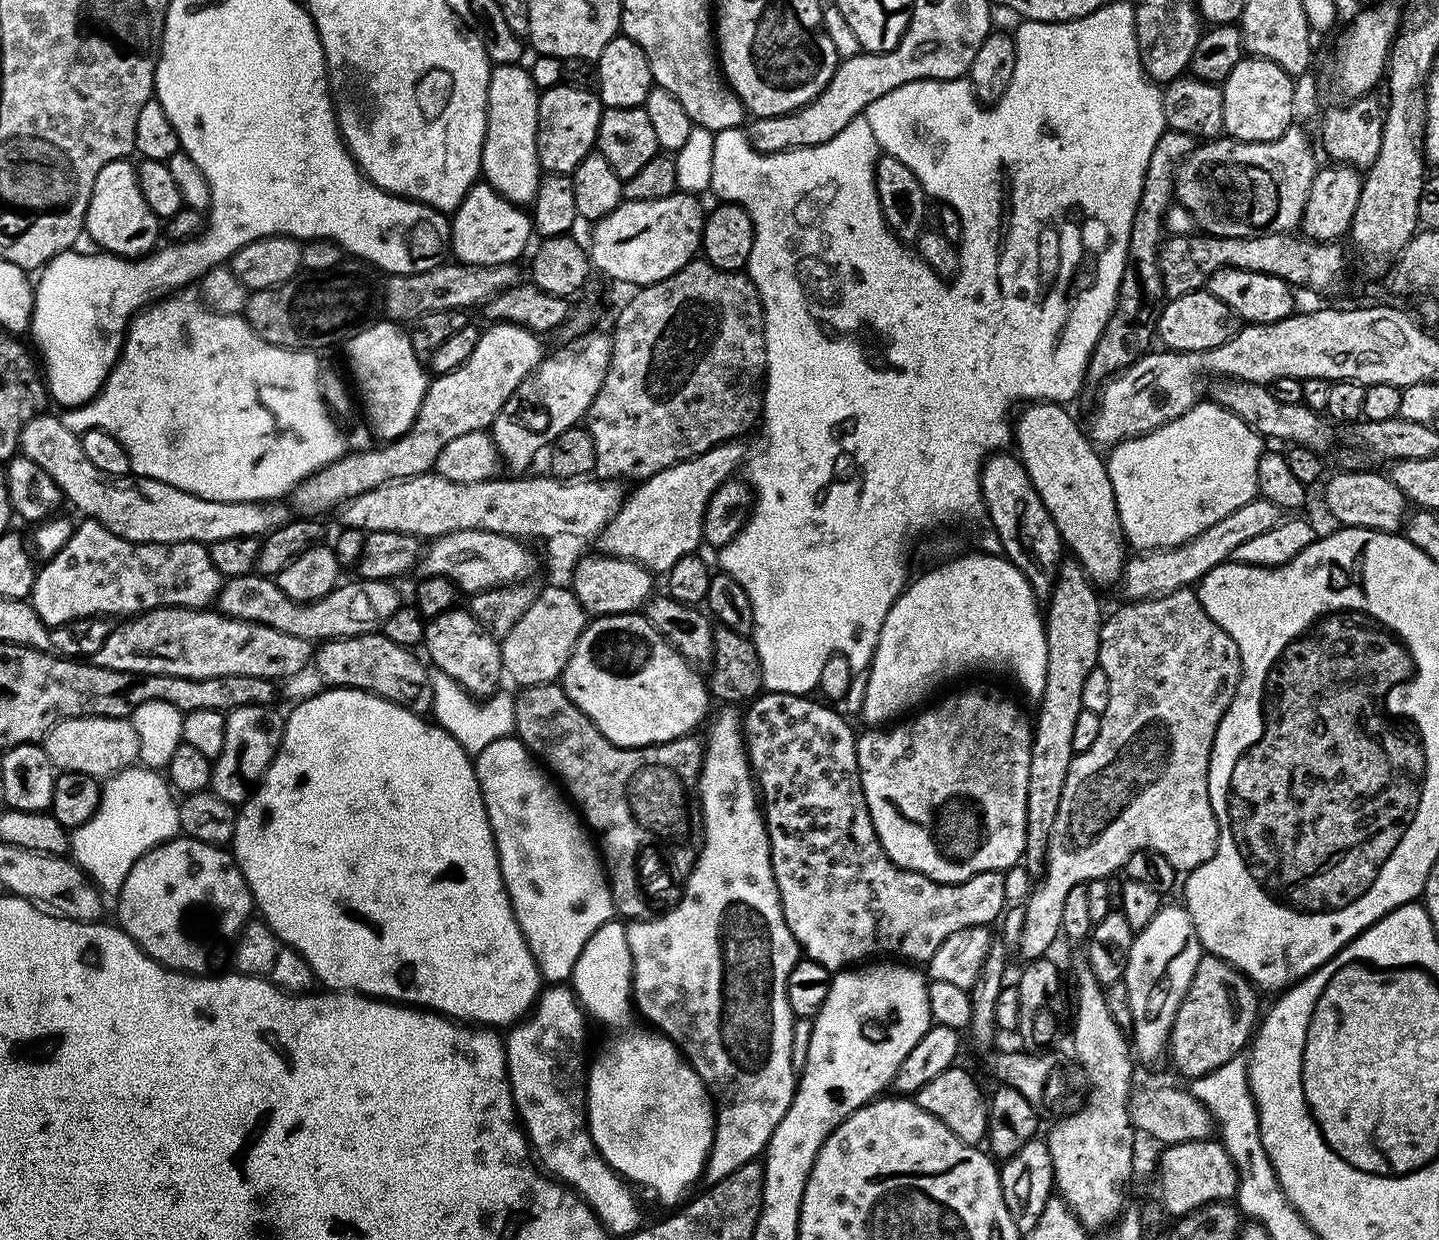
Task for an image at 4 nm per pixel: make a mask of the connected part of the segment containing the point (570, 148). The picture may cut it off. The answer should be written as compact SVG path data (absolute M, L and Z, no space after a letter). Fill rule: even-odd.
M561 82L539 93L538 102L538 162L545 173L571 174L596 148L602 105L595 91L571 88Z

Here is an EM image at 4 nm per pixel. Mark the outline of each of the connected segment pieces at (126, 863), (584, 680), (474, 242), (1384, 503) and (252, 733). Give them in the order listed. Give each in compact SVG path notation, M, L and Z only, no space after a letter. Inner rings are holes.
M133 766L115 772L100 784L100 805L97 806L95 814L82 826L71 829L70 856L101 893L116 894L119 893L122 882L126 880L126 874L130 874L134 862L138 862L138 858L142 858L159 844L176 839L179 835L181 835L180 806L167 779L159 771Z
M627 612L613 616L598 616L585 623L582 634L570 654L562 673L564 692L590 718L597 730L611 744L623 748L648 748L652 744L665 744L695 733L696 727L708 712L710 688L699 676L697 669L642 614Z
M486 182L472 185L464 201L454 210L450 223L452 226L450 252L461 264L498 266L519 261L518 258L523 254L528 239L533 239L534 236L531 215L521 205L511 204Z
M1340 470L1337 476L1329 475L1324 488L1324 504L1328 512L1345 528L1372 528L1376 532L1399 533L1406 523L1406 501L1402 490L1392 480L1391 475L1380 472L1360 472L1361 470Z
M247 704L228 709L224 717L226 742L222 742L222 754L212 761L210 785L210 791L222 798L222 802L233 806L243 805L250 795L250 789L264 779L265 772L272 765L276 749L284 736L285 722L285 717L279 716L274 709L267 704Z

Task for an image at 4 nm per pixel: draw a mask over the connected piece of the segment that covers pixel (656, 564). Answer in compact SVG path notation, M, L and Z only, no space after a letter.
M739 439L729 440L726 444L719 444L710 450L696 456L693 460L683 460L681 464L670 466L647 480L637 483L636 488L625 499L623 506L614 514L614 518L605 526L598 537L599 551L609 556L626 558L635 564L640 564L653 574L666 574L678 562L678 558L693 555L696 548L702 544L704 509L707 507L711 495L718 490L720 484L726 482L733 475L736 467L743 465L746 460L744 448Z

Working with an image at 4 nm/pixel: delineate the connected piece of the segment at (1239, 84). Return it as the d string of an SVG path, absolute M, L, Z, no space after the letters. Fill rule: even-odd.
M1259 58L1240 60L1222 81L1224 132L1242 142L1270 142L1278 138L1294 124L1291 114L1293 87L1293 77L1274 62Z

